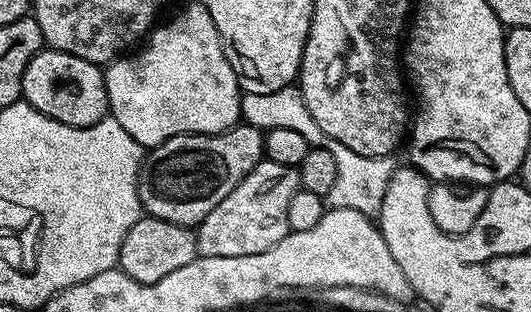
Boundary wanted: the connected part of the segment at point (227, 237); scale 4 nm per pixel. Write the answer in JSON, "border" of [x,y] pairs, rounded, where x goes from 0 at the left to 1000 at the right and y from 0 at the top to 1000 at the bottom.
{"border":[[[493,513],[441,609],[427,615],[367,731],[377,824],[480,821],[503,808],[548,740],[540,718],[540,663],[565,599],[559,535]]]}

